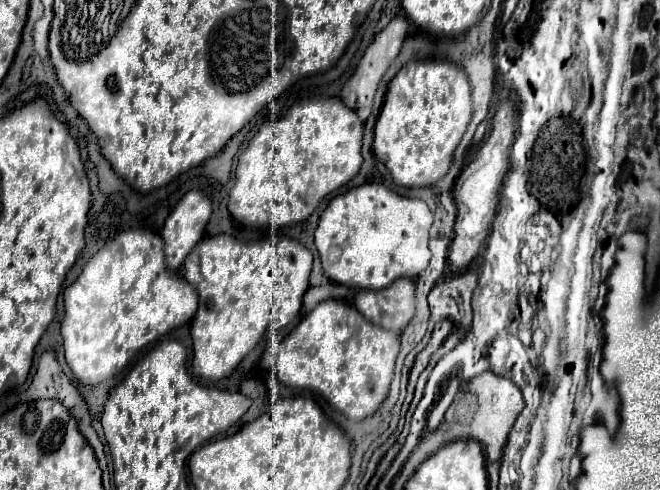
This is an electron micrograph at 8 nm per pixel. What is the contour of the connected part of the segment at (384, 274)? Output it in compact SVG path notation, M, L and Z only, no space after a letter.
M365 183L349 189L343 195L337 195L319 217L315 229L315 247L321 255L321 265L325 275L353 289L385 289L395 279L407 277L417 279L417 275L429 265L429 227L433 223L433 213L423 199L411 199L397 195L381 183Z

